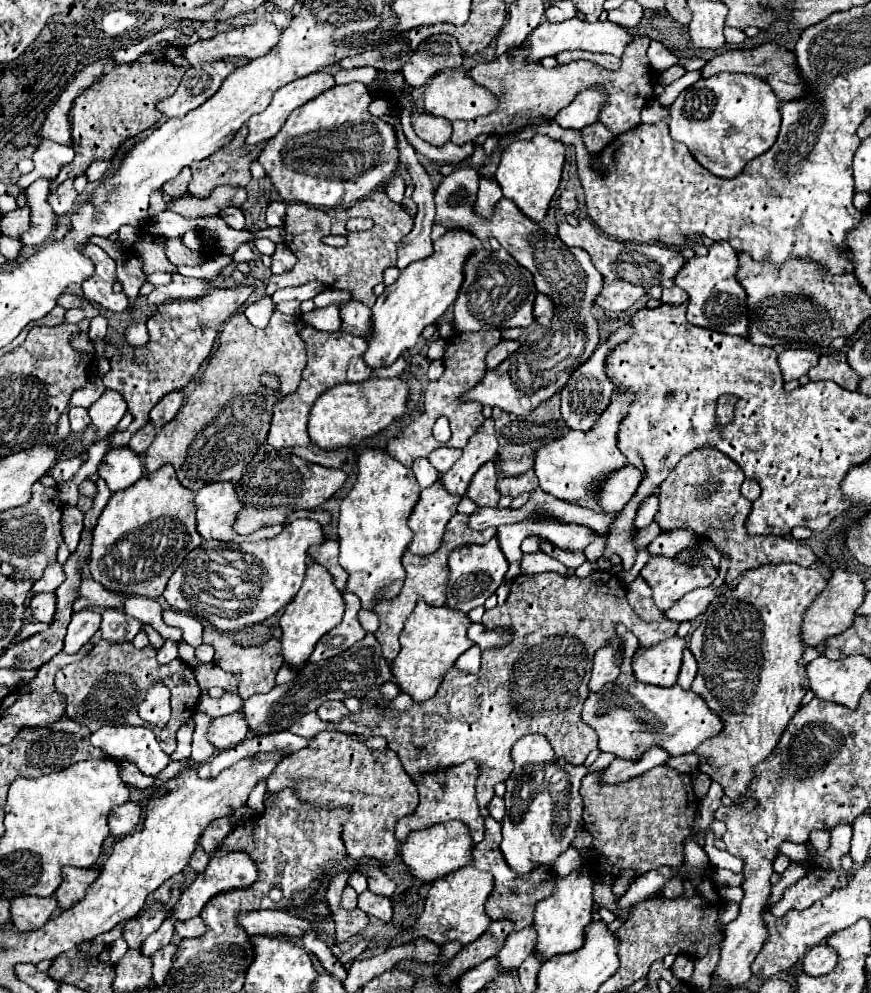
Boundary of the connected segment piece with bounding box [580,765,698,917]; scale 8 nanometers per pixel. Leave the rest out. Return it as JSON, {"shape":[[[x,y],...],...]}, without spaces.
{"shape":[[[660,765],[640,777],[616,785],[604,785],[602,771],[598,771],[588,773],[582,779],[580,793],[584,797],[584,829],[596,837],[594,849],[598,849],[600,853],[600,859],[594,863],[594,901],[598,903],[598,907],[608,907],[610,911],[614,911],[616,917],[628,917],[630,909],[620,911],[616,907],[612,889],[608,885],[602,885],[600,879],[604,873],[612,873],[614,877],[618,877],[626,867],[636,869],[638,875],[642,875],[658,865],[682,865],[682,843],[690,835],[690,827],[698,809],[698,799],[692,789],[692,777],[668,765]]]}

